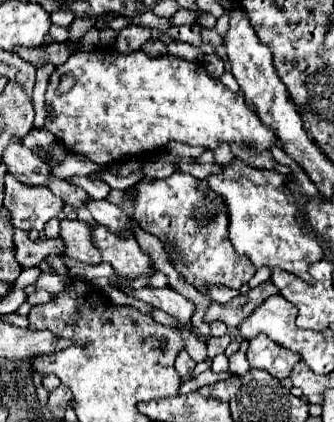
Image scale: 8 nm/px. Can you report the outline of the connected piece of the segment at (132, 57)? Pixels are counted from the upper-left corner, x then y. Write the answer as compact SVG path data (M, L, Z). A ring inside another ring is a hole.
M96 46L92 52L76 50L64 64L56 66L50 76L46 106L50 108L46 116L44 128L50 130L60 144L64 144L70 152L80 154L96 164L110 164L120 160L122 156L146 154L150 150L164 148L170 140L184 142L190 146L214 148L218 142L238 142L250 146L254 152L262 152L276 144L276 136L270 128L266 128L256 112L246 106L244 94L230 92L222 82L210 78L200 62L188 62L176 56L160 56L152 58L146 52L118 54L114 48ZM62 74L74 74L76 84L68 94L58 94L58 82Z

